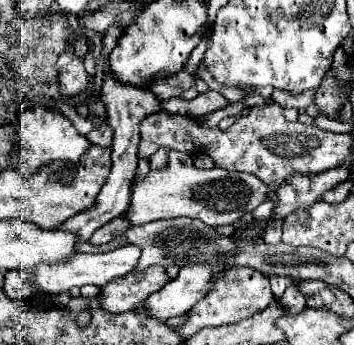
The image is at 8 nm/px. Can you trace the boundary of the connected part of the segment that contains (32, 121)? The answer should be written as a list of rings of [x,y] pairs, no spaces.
[[[32,107],[22,113],[16,113],[16,123],[18,123],[18,135],[20,135],[20,147],[16,151],[16,169],[22,175],[32,175],[44,163],[54,159],[78,161],[90,149],[90,141],[86,139],[86,135],[82,135],[74,127],[74,123],[58,109]]]

